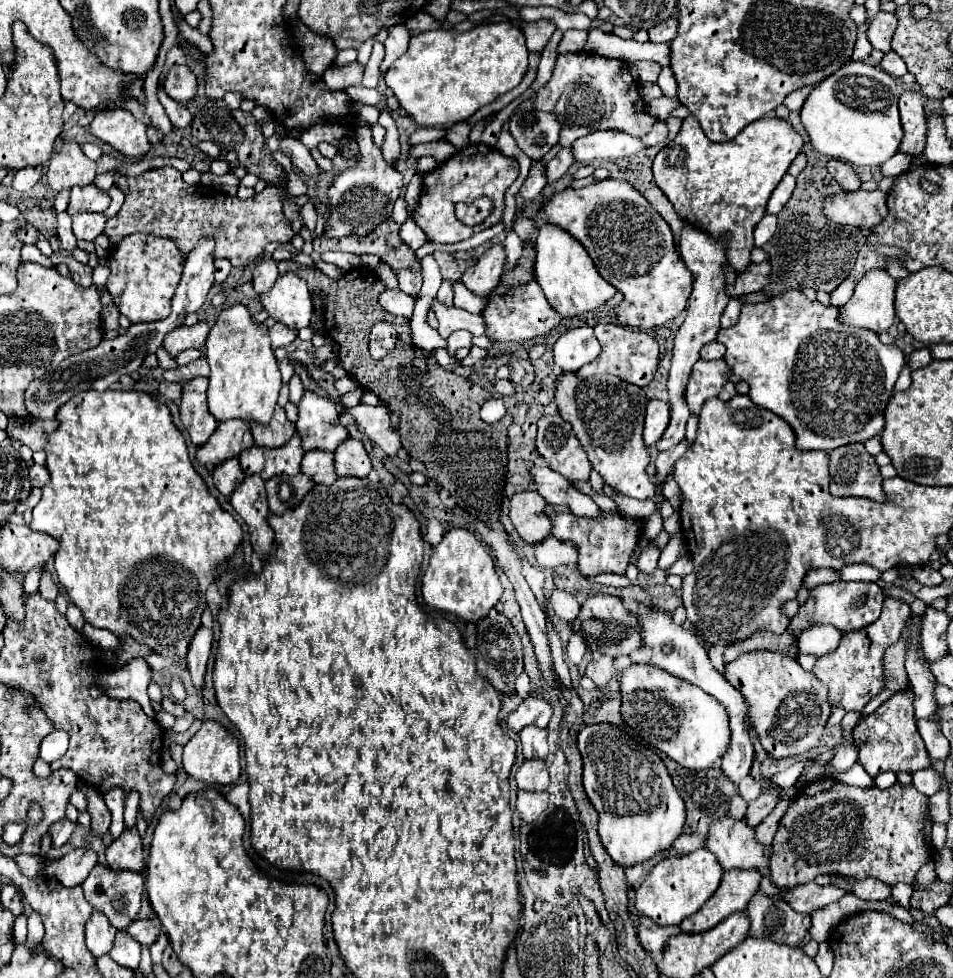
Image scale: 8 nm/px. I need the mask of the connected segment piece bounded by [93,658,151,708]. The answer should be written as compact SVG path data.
M135 658L117 670L99 670L93 682L95 686L101 686L107 696L133 698L145 708L147 686L151 682L151 670L143 658Z

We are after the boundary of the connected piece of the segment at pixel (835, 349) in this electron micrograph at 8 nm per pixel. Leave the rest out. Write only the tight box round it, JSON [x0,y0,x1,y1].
[717,290,905,452]

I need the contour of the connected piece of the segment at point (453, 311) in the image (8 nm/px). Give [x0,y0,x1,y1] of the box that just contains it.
[431,300,485,340]

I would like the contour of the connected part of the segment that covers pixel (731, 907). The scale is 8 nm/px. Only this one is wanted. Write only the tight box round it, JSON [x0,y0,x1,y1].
[679,870,759,934]

